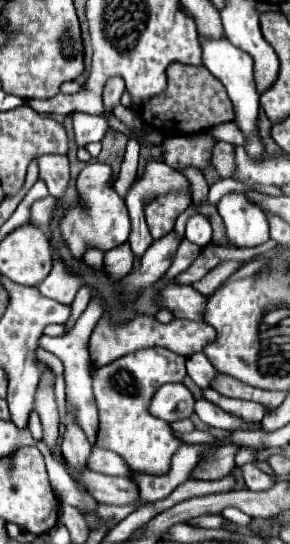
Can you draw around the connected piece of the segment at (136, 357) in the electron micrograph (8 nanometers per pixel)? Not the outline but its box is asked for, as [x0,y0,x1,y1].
[94,348,186,476]

